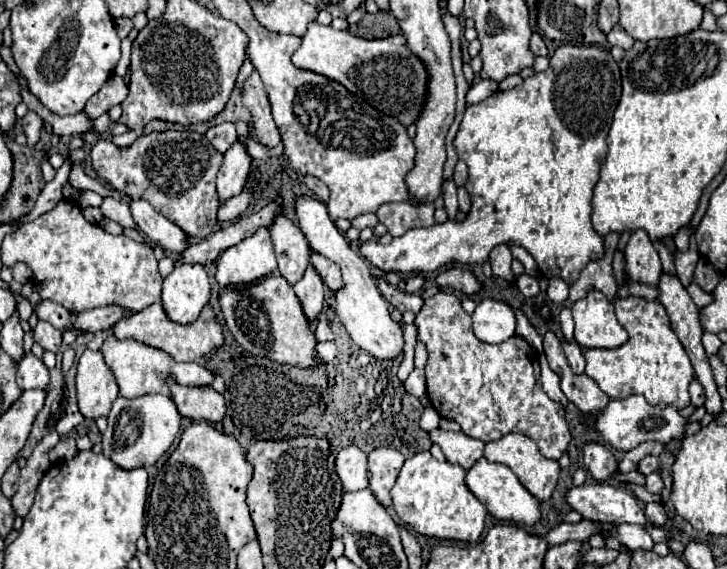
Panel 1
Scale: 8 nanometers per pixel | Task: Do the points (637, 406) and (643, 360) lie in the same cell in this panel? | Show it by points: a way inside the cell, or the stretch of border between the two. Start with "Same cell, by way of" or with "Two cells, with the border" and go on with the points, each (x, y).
Two cells, with the border (612, 400), (626, 399), (628, 396), (639, 394), (643, 395), (651, 405), (657, 407), (672, 405), (679, 410)

